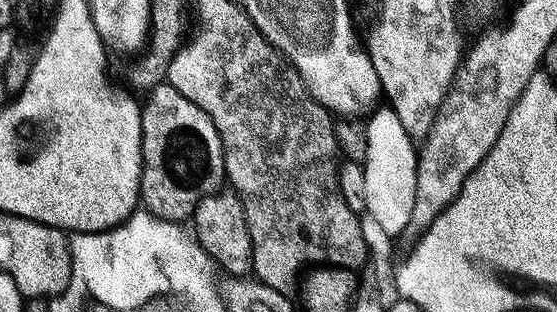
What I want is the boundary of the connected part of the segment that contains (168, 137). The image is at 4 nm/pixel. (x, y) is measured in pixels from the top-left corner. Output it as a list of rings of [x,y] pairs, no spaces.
[[[162,81],[144,96],[141,109],[141,197],[149,214],[184,224],[203,197],[226,182],[223,145],[207,113]]]

